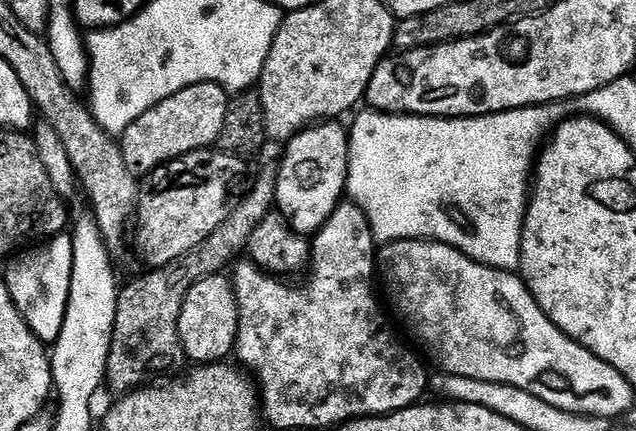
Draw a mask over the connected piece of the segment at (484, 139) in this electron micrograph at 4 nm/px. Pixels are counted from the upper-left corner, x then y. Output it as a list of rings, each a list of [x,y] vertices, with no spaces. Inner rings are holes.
[[[562,103],[549,105],[530,105],[526,109],[509,109],[503,113],[493,113],[483,117],[415,117],[396,113],[380,113],[365,111],[352,125],[350,142],[350,177],[346,180],[346,188],[353,200],[362,206],[362,210],[370,217],[370,225],[374,228],[374,236],[386,243],[421,239],[438,241],[442,245],[451,245],[459,249],[465,257],[471,257],[491,269],[514,271],[522,264],[522,228],[526,218],[526,206],[532,192],[532,174],[540,146],[544,138],[559,123],[567,120],[567,106]]]

